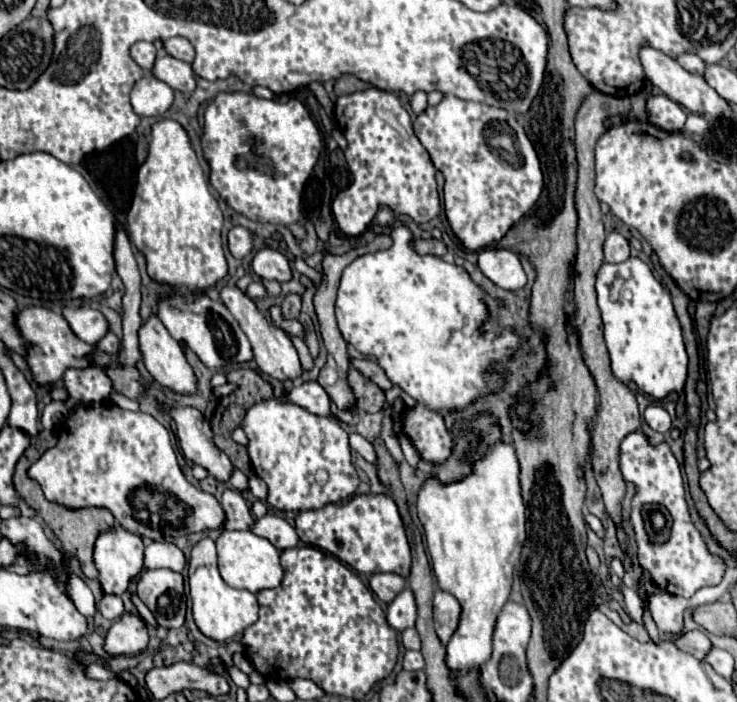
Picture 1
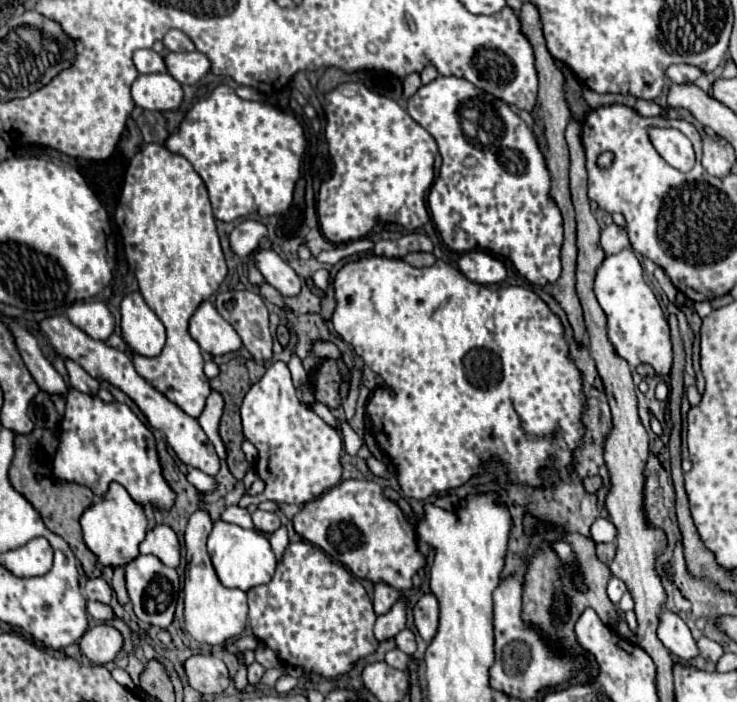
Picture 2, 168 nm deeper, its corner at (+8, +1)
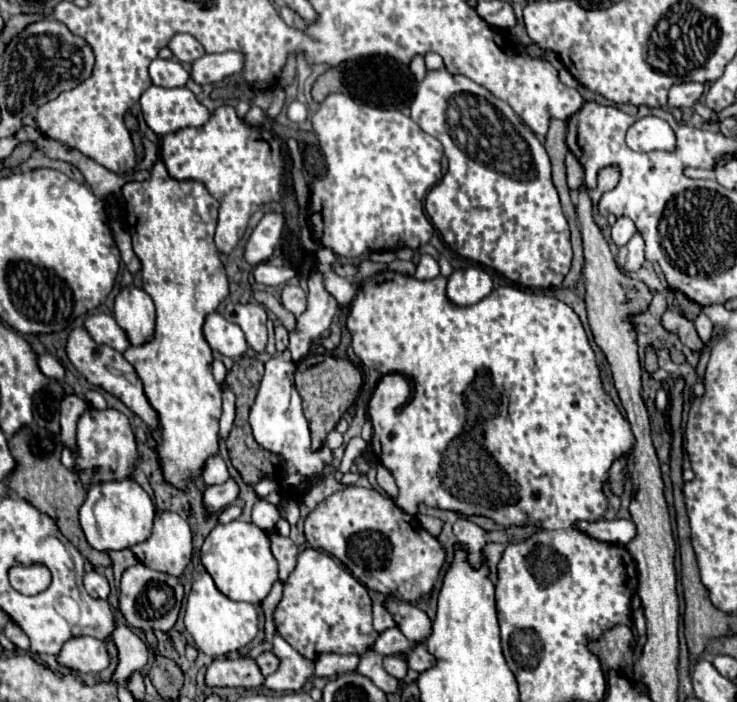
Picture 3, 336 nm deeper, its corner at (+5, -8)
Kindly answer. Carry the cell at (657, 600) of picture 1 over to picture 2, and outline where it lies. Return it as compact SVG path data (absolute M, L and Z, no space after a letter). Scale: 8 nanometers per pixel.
M663 609L661 613L661 623L657 631L661 643L671 651L673 657L681 661L691 661L699 657L699 647L697 641L691 637L689 627L671 611Z

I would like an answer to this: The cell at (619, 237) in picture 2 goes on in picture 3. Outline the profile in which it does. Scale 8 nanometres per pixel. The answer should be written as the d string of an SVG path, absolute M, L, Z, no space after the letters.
M618 218L616 224L612 226L612 240L618 248L622 248L634 234L636 234L636 226L628 218Z

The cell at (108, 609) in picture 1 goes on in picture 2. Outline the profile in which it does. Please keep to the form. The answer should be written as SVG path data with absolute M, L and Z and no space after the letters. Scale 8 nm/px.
M93 577L85 583L85 593L89 601L101 601L107 603L111 601L111 587L101 579L101 577Z

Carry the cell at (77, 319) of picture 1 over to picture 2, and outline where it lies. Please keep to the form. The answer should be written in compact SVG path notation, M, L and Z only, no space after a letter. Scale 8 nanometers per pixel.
M101 301L91 303L75 303L67 309L67 317L73 325L77 325L81 331L85 331L89 337L107 341L107 337L115 329L115 321L111 311Z

